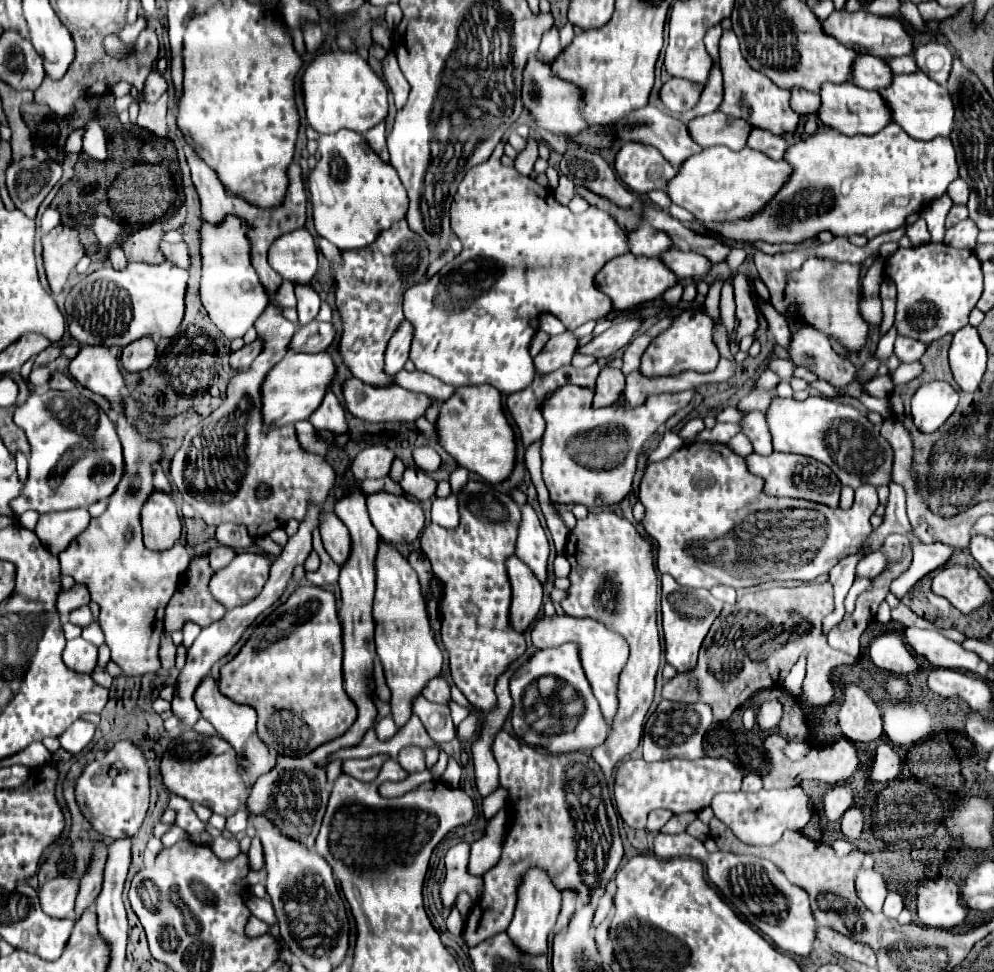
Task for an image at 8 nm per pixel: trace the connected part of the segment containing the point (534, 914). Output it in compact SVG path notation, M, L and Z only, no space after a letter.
M529 869L521 887L519 887L519 899L517 909L511 925L507 927L507 935L511 943L523 953L523 955L545 955L547 953L547 939L553 931L557 913L561 909L561 893L549 883L549 877L545 877L543 871Z

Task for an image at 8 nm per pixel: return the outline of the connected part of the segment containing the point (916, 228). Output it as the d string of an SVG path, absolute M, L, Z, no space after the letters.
M919 217L913 225L907 227L907 235L911 239L913 245L921 245L921 243L927 243L929 241L929 233L927 233L927 225L925 225L925 219Z

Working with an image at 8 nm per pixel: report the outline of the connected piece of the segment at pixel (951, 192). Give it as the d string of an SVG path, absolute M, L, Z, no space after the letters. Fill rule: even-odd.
M961 177L954 180L947 188L947 194L954 204L967 204L971 189Z

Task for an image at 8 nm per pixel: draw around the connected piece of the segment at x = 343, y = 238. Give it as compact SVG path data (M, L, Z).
M339 129L337 133L309 133L317 141L321 159L309 175L313 201L313 221L319 237L329 239L339 249L365 247L377 239L379 231L405 217L409 197L393 167L383 163L369 147L363 133Z

